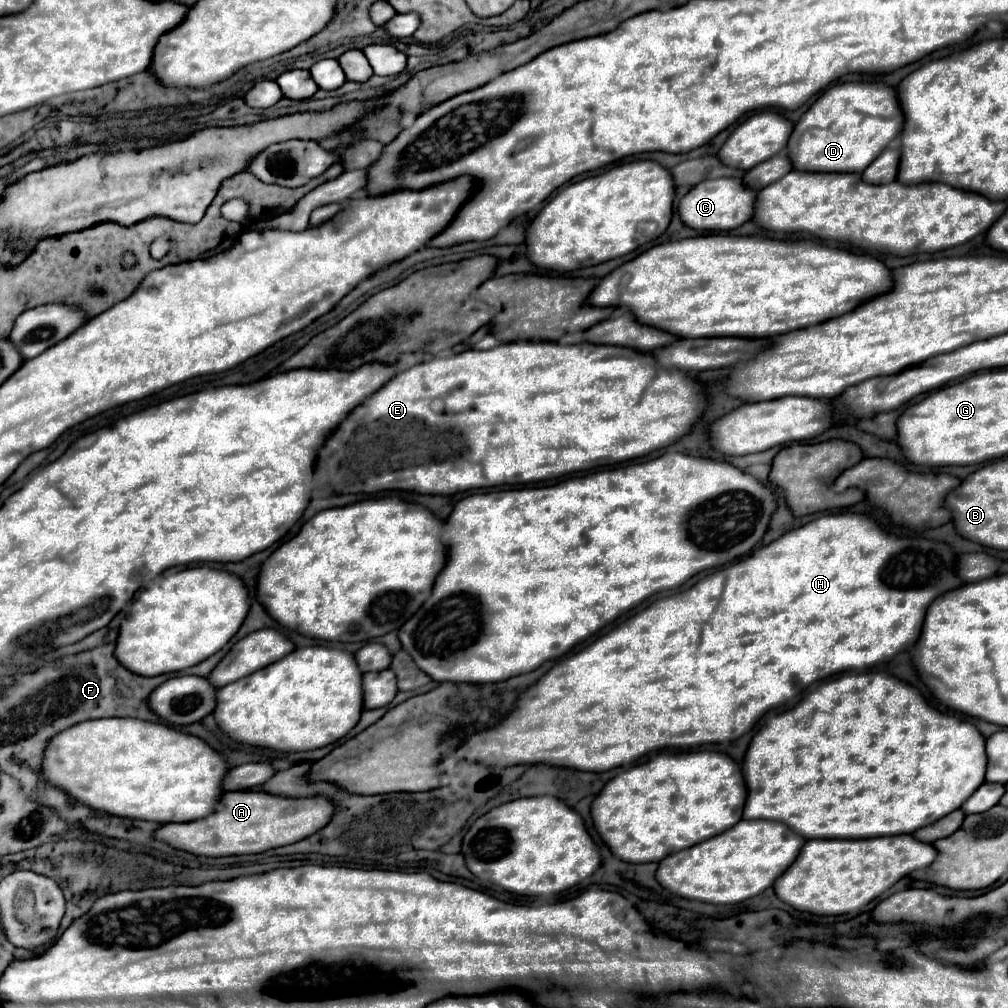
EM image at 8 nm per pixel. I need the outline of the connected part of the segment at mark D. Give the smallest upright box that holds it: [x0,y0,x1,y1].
[788,82,904,174]

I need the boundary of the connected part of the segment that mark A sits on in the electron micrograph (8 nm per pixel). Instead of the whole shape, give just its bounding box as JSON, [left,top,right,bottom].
[154,790,334,856]

